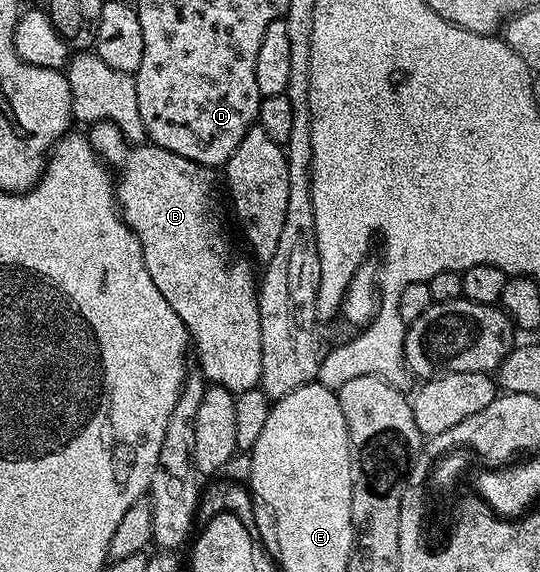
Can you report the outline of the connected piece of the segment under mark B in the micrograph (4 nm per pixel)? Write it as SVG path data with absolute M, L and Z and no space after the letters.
M109 121L93 124L88 138L107 168L122 171L116 183L118 210L140 241L156 289L184 321L189 342L198 350L202 378L235 393L247 390L246 334L258 329L254 316L259 284L255 264L234 252L218 220L215 172L163 147L131 146L117 124Z

